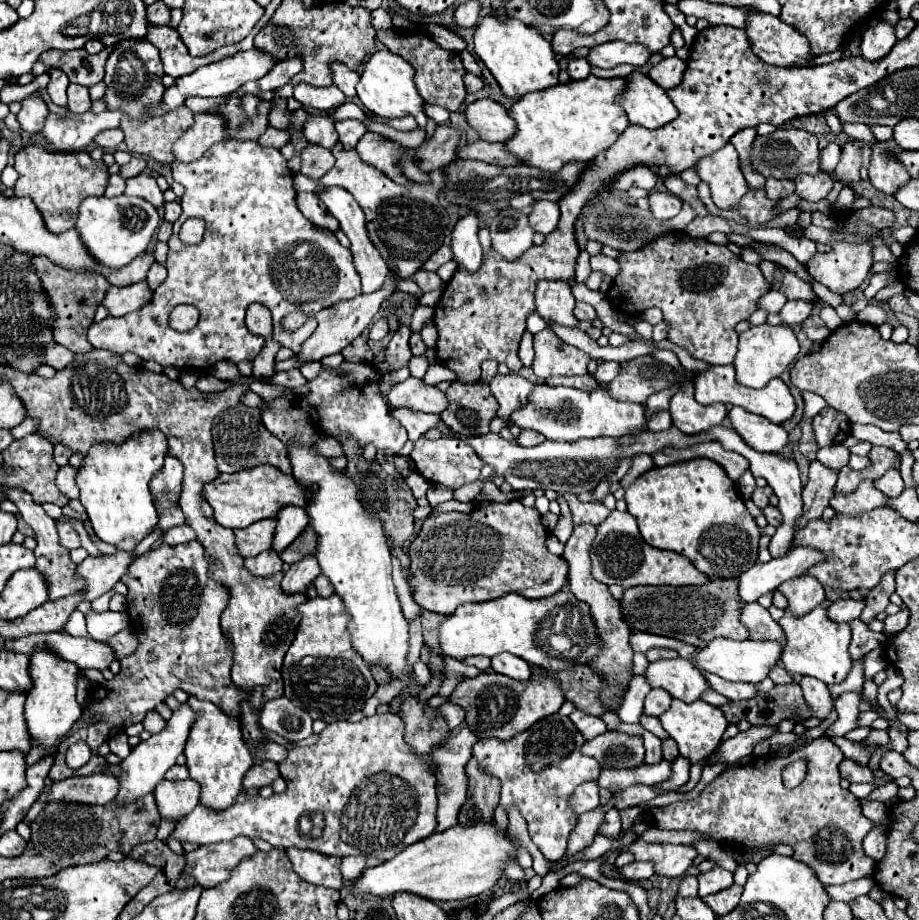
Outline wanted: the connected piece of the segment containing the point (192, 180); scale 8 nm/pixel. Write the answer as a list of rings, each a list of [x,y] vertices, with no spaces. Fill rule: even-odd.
[[[224,140],[216,142],[202,158],[190,164],[172,164],[172,176],[186,188],[186,192],[180,200],[182,216],[174,222],[174,232],[168,240],[170,252],[164,264],[168,278],[154,290],[152,302],[148,302],[142,310],[120,318],[108,316],[100,324],[92,324],[88,340],[94,348],[112,350],[116,354],[132,352],[142,360],[154,360],[162,366],[174,368],[204,370],[220,360],[238,364],[242,360],[256,358],[264,346],[264,338],[252,334],[244,324],[246,308],[252,302],[260,302],[272,312],[272,338],[292,352],[298,352],[302,342],[316,330],[316,322],[306,322],[300,330],[296,330],[296,334],[284,334],[280,322],[286,314],[302,310],[312,316],[340,300],[350,300],[362,294],[360,276],[354,268],[350,250],[338,242],[334,232],[314,226],[300,212],[296,204],[298,194],[294,190],[294,172],[286,166],[280,150],[260,146],[256,140]],[[190,216],[198,216],[206,222],[204,240],[196,246],[188,246],[178,240],[178,230]],[[178,304],[192,304],[200,312],[196,328],[186,334],[176,334],[176,330],[168,326],[168,314]]]

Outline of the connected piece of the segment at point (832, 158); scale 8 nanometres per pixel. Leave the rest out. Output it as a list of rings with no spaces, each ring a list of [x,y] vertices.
[[[834,142],[826,144],[822,148],[822,152],[820,152],[820,168],[824,172],[832,174],[834,168],[836,168],[836,164],[838,164],[838,160],[840,160],[840,154],[842,154],[842,148],[838,144],[834,144]]]

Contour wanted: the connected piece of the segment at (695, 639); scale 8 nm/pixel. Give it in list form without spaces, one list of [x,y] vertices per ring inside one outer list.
[[[718,578],[716,592],[712,592],[712,586],[634,586],[624,590],[620,608],[630,630],[676,638],[692,646],[706,646],[716,636],[730,640],[748,638],[748,630],[740,622],[742,604],[736,580]]]

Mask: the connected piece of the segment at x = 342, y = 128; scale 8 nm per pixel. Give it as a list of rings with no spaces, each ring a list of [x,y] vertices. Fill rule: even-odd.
[[[338,120],[336,122],[336,132],[340,136],[342,146],[352,150],[356,146],[356,142],[360,140],[360,136],[366,132],[366,126],[360,120]]]

